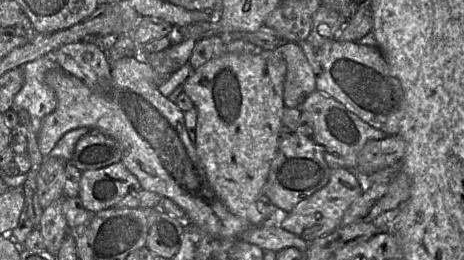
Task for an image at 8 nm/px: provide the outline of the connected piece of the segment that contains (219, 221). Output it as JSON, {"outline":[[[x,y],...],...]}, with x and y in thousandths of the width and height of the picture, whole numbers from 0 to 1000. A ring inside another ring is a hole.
{"outline":[[[265,219],[237,238],[239,342],[233,358],[196,346],[177,308],[140,277],[131,262],[103,273],[99,323],[123,377],[119,423],[93,450],[80,519],[88,592],[97,604],[144,508],[190,488],[216,504],[248,535],[261,569],[261,623],[295,681],[306,727],[360,758],[386,788],[403,823],[409,858],[466,915],[511,915],[545,869],[526,838],[500,823],[463,746],[448,700],[442,654],[425,596],[422,569],[405,515],[397,431],[362,373],[351,369],[336,327],[336,277],[313,235],[313,219]]]}

